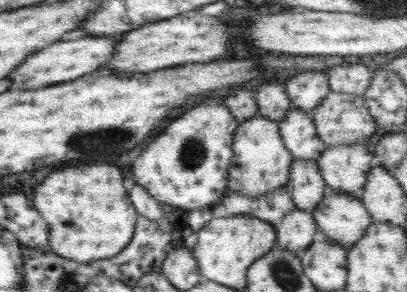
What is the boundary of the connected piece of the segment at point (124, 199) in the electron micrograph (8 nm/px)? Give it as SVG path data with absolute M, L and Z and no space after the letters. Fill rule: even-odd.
M85 162L79 163L79 167L65 167L61 171L53 171L45 181L39 181L39 187L35 189L33 197L35 209L41 213L43 219L49 224L50 236L48 244L50 251L64 257L87 263L98 259L115 257L130 241L134 234L138 213L131 203L128 191L123 186L121 169L109 163Z

